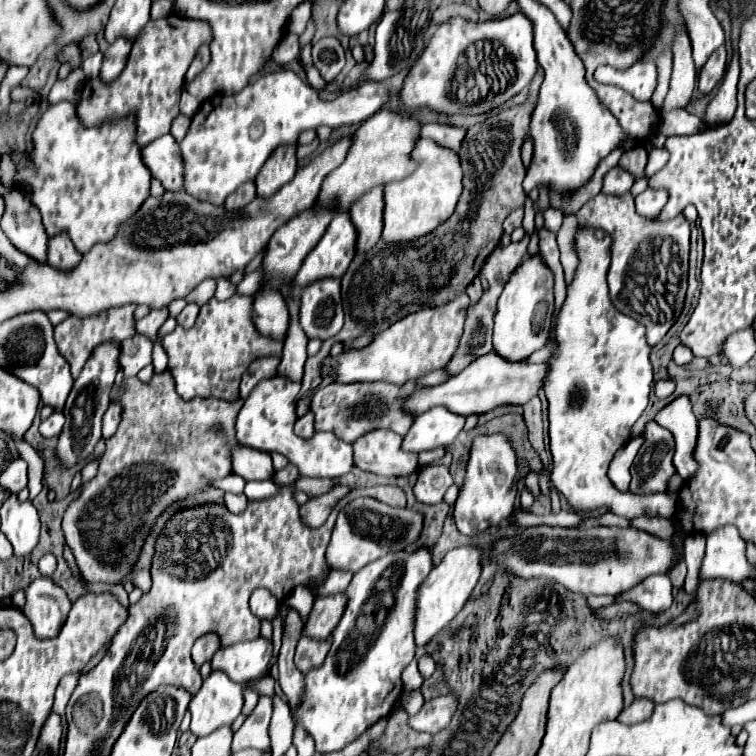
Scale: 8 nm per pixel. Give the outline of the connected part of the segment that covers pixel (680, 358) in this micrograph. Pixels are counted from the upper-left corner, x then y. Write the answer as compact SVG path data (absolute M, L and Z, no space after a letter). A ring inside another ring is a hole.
M677 345L677 347L675 347L673 361L675 361L677 365L687 365L687 363L691 363L691 359L693 359L693 353L691 353L691 349L687 349L685 345Z

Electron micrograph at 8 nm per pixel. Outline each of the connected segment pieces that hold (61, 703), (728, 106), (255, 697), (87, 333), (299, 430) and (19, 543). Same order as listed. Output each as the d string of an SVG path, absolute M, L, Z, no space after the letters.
M67 673L59 685L57 685L57 691L55 691L55 703L53 703L53 709L63 717L65 715L65 705L73 693L73 689L77 687L77 679L79 679L79 673Z
M733 51L731 53L731 61L727 65L727 73L725 79L717 91L717 95L711 99L711 103L707 105L707 111L703 115L705 125L713 127L719 123L727 123L731 121L735 107L737 107L737 81L739 81L739 53Z
M245 689L245 705L243 705L243 715L249 715L253 711L253 707L259 701L259 693L255 689Z
M123 305L123 307L115 307L115 309L105 309L103 313L91 315L91 317L73 317L71 315L55 327L55 341L57 341L59 353L69 361L73 379L79 377L83 365L93 355L95 347L99 347L101 343L109 343L109 341L121 345L125 339L131 339L135 335L133 311L135 311L135 305Z
M307 413L305 417L297 419L297 423L295 423L295 433L297 433L301 439L313 437L313 433L315 433L315 429L313 429L313 413Z
M11 495L1 507L1 533L9 539L15 557L29 555L39 541L39 513L31 501L17 501Z

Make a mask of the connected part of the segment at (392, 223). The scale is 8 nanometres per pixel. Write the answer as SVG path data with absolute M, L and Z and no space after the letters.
M421 139L415 147L415 159L419 161L415 173L385 187L385 241L409 241L431 233L451 217L463 193L463 171L455 151L439 147L431 139Z

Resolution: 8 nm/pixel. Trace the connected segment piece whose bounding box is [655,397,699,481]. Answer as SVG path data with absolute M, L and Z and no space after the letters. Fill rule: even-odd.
M677 397L673 403L669 403L657 413L655 421L673 433L677 443L673 463L681 479L689 481L699 469L699 463L693 457L697 445L699 421L691 411L691 401L687 397Z

